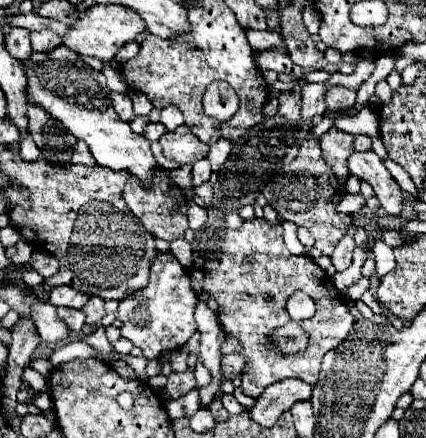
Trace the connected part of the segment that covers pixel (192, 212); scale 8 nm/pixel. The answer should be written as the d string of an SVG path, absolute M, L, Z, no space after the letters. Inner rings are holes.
M193 202L187 204L187 216L189 216L189 228L191 230L199 230L207 222L207 210L199 208Z

